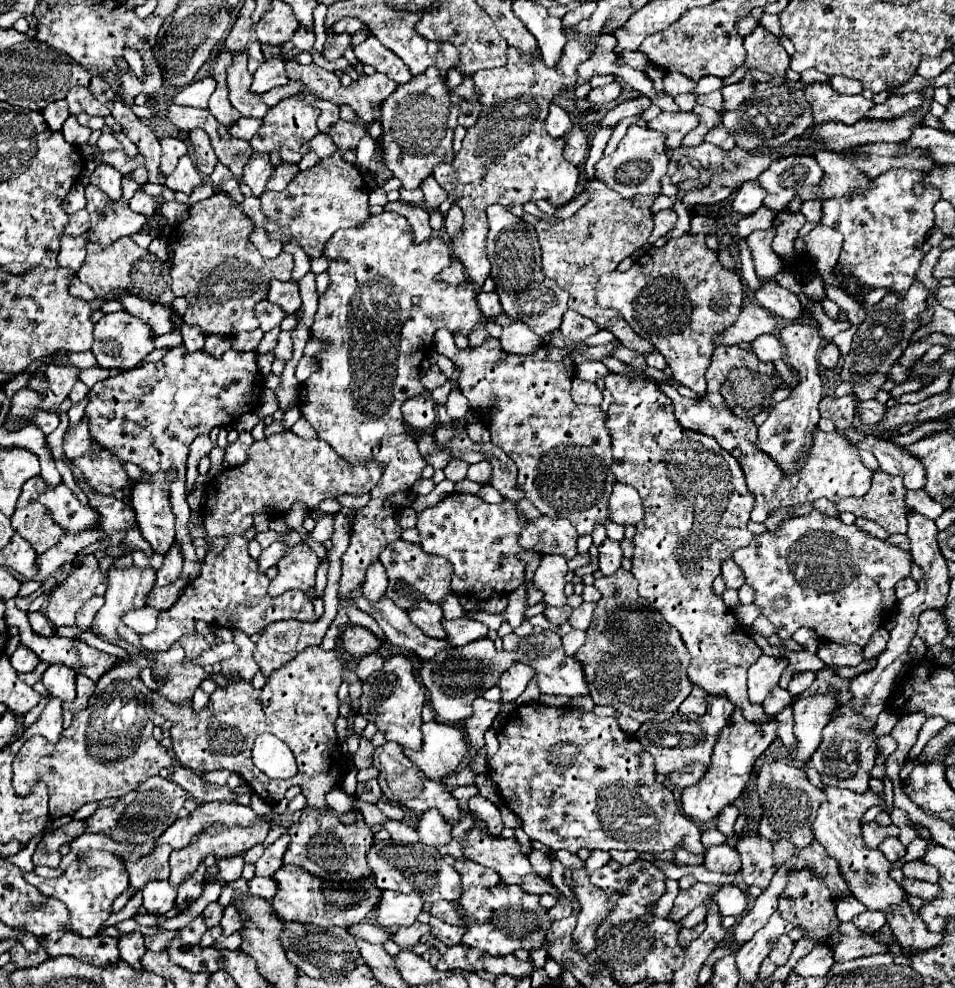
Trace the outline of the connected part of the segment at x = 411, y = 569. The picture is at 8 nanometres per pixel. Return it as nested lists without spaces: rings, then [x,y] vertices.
[[[397,539],[381,551],[379,561],[383,563],[383,567],[387,569],[387,575],[389,575],[389,585],[387,585],[385,595],[401,609],[409,611],[409,609],[417,607],[417,603],[423,599],[441,605],[445,595],[453,593],[453,589],[451,589],[451,579],[453,579],[451,563],[445,557],[425,553],[419,543],[407,543],[403,539]]]

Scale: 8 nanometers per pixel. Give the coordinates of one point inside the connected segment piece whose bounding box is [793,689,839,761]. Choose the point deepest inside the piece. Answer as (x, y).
(812, 713)

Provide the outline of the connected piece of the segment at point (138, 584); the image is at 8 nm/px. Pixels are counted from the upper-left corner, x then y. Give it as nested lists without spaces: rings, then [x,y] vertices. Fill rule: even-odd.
[[[129,567],[129,569],[109,569],[109,589],[105,595],[105,605],[95,615],[93,629],[105,641],[119,641],[117,627],[123,623],[123,615],[133,609],[145,607],[147,591],[151,591],[151,579],[155,579],[155,569],[151,567]]]

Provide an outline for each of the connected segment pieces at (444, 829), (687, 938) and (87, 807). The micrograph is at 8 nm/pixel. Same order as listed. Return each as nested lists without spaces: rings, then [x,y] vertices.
[[[439,811],[423,813],[415,825],[415,831],[419,841],[429,847],[441,847],[451,841],[451,827],[447,827],[447,821],[439,815]]]
[[[699,923],[699,925],[691,927],[691,929],[681,929],[679,931],[679,945],[687,947],[693,939],[697,939],[703,933],[703,929],[705,929],[705,923]]]
[[[111,798],[105,799],[100,802],[91,802],[82,806],[76,813],[73,815],[73,820],[83,820],[92,815],[95,809],[103,806],[111,806],[117,802],[118,799]]]

